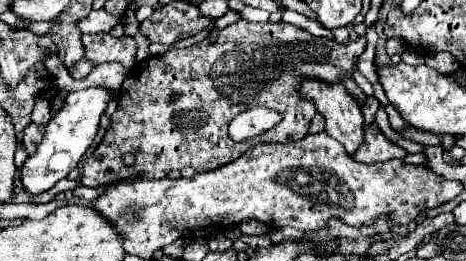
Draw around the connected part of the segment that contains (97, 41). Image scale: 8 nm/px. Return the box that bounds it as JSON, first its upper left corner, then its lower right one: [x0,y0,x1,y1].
[82,33,136,69]

